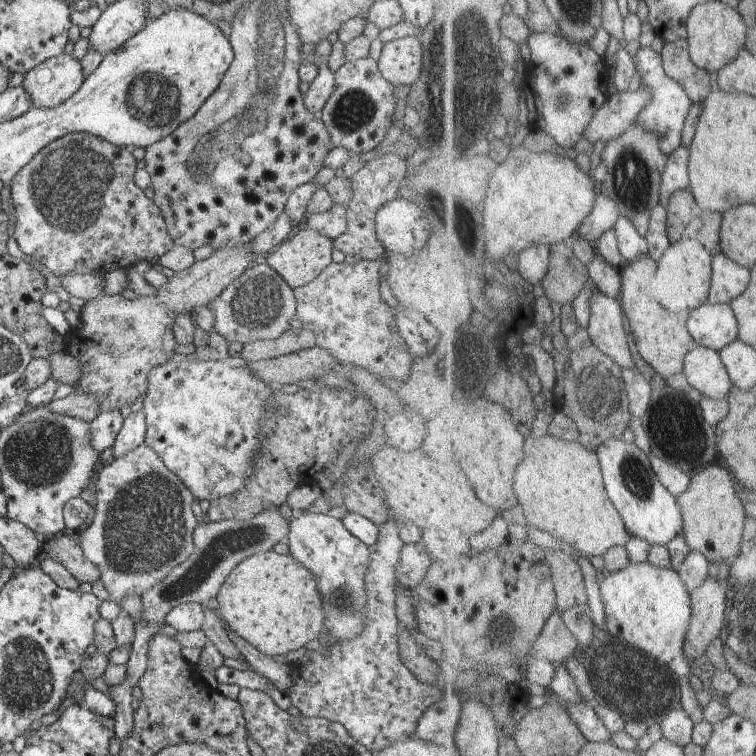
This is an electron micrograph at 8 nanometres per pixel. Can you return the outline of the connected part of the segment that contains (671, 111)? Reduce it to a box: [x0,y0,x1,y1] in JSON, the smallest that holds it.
[635,45,695,155]

